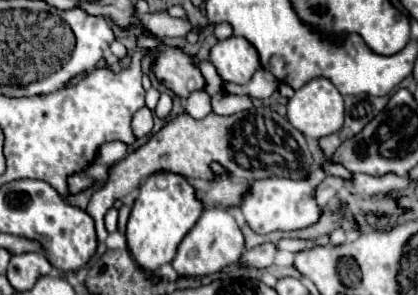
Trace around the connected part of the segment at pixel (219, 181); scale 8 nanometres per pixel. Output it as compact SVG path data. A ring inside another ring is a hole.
M212 165L212 169L216 171L216 179L212 181L214 183L214 189L210 193L204 193L204 191L198 191L198 197L204 201L204 203L210 203L210 205L216 205L216 207L236 207L242 199L242 195L246 193L248 185L250 183L232 183L230 177L226 175L226 171L220 167L220 165Z

